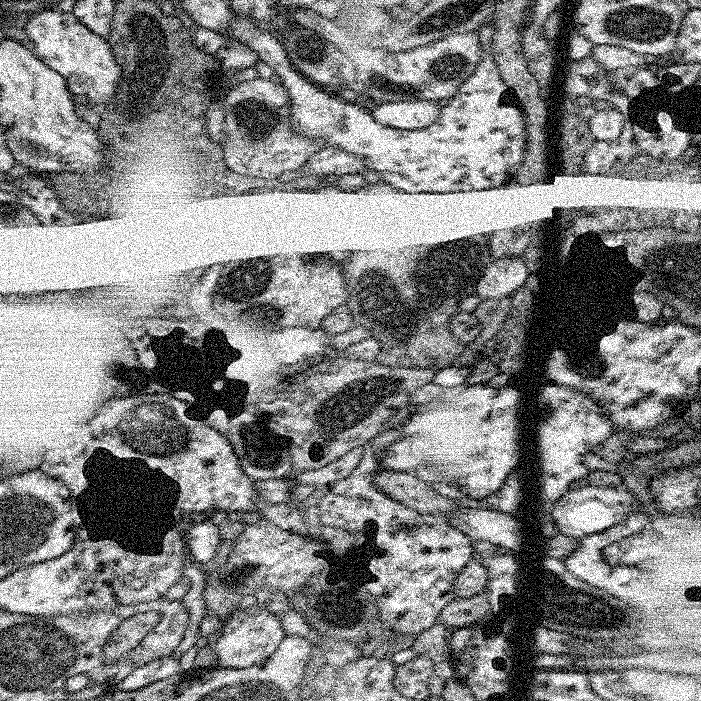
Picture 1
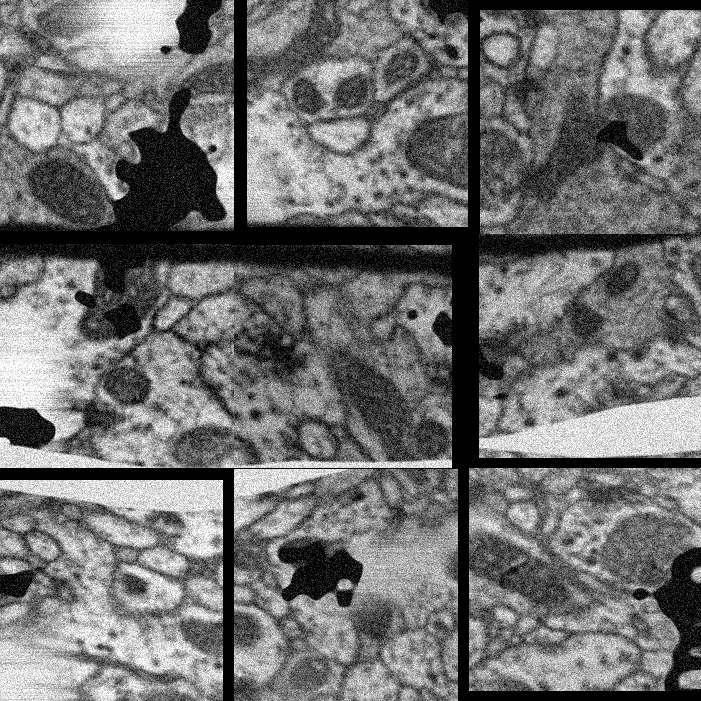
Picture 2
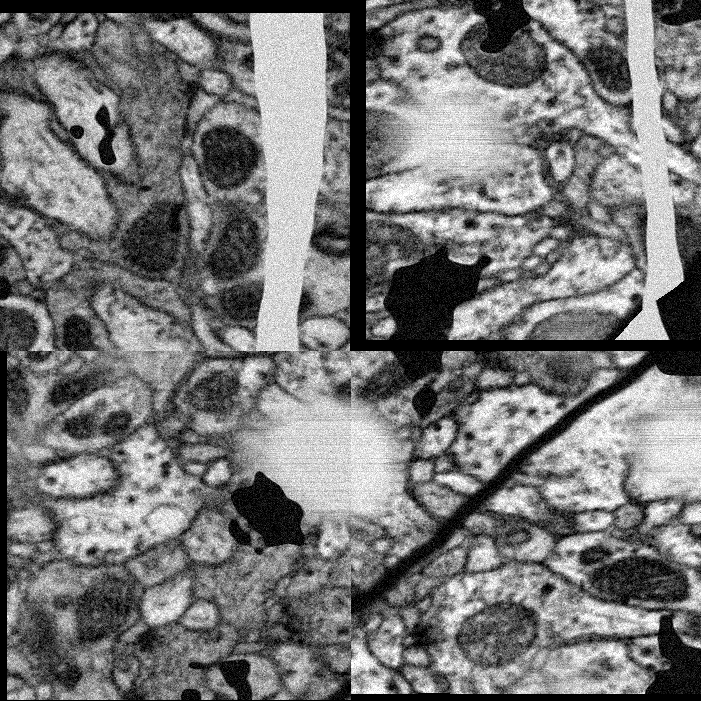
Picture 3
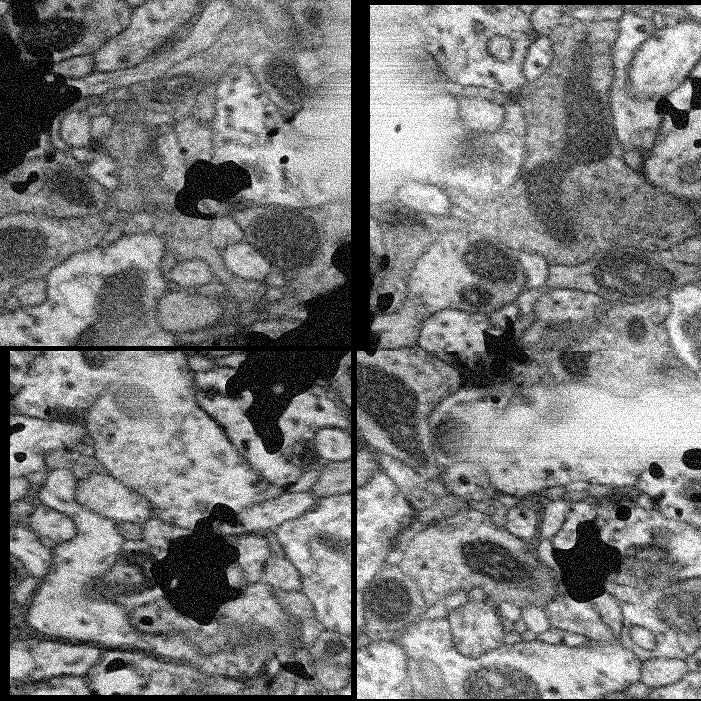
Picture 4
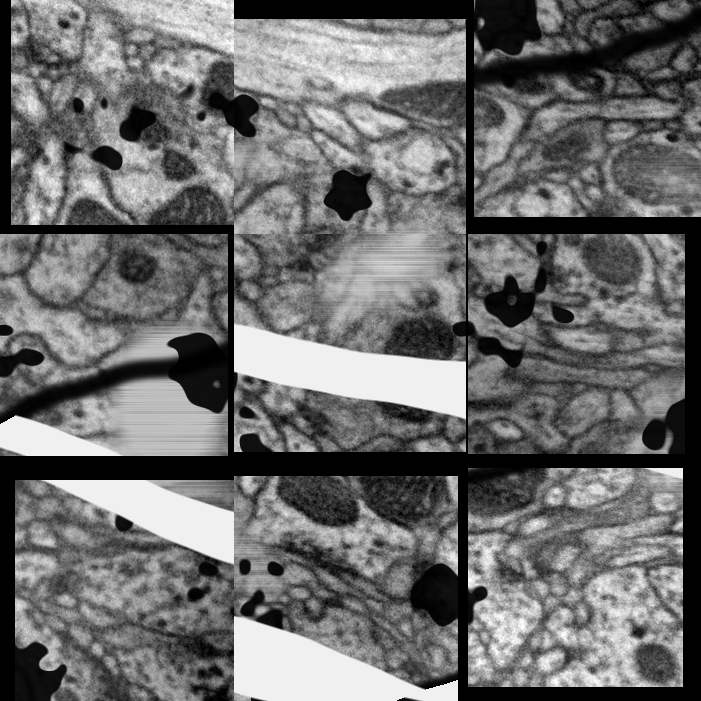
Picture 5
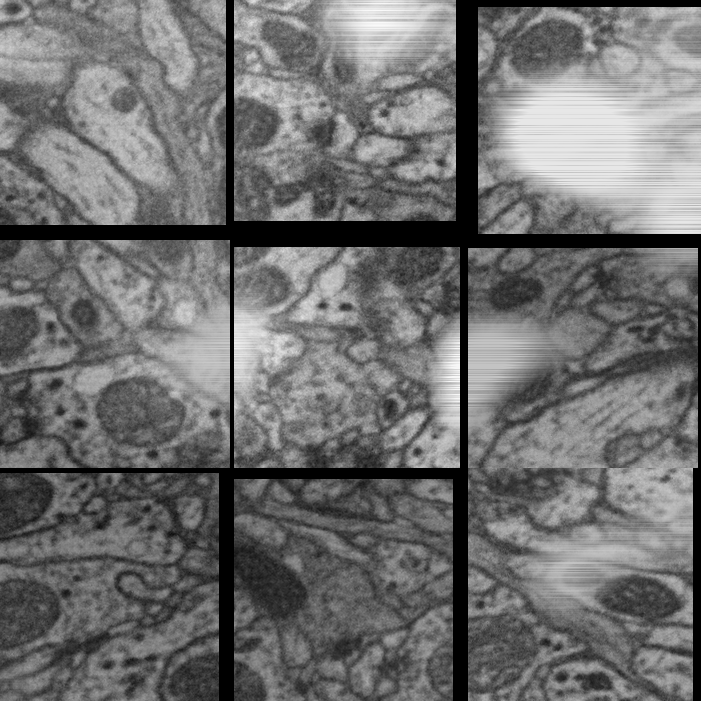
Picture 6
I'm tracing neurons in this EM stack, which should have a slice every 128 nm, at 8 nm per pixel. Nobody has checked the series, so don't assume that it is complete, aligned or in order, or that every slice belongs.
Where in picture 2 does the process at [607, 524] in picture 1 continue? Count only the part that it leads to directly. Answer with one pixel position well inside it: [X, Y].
[104, 525]

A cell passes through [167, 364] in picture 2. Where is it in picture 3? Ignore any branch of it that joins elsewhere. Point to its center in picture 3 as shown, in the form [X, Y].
[571, 445]

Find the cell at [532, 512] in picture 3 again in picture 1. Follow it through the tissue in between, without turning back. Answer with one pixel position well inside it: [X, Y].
[502, 529]

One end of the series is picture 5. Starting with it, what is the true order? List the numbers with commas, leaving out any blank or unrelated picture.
5, 6, 3, 1, 4, 2

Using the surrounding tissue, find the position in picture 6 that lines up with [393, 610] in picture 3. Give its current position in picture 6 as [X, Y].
[372, 644]

